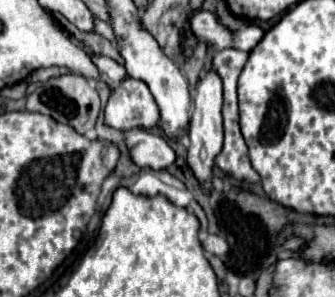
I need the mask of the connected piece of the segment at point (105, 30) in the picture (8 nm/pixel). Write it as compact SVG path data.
M94 16L94 28L92 28L92 32L94 32L94 34L100 34L100 36L104 36L104 38L108 38L110 42L114 42L114 34L112 34L110 24L108 24L108 22L102 22L102 20L96 18L96 16Z

